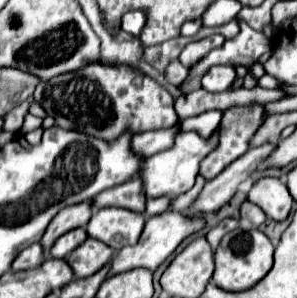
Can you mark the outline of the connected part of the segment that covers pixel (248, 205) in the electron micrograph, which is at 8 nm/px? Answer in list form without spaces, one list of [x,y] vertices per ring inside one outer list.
[[[243,201],[241,207],[239,207],[239,213],[241,213],[241,219],[247,221],[251,227],[259,227],[263,221],[265,221],[265,213],[263,209],[259,209],[257,205],[253,205],[251,201]]]

